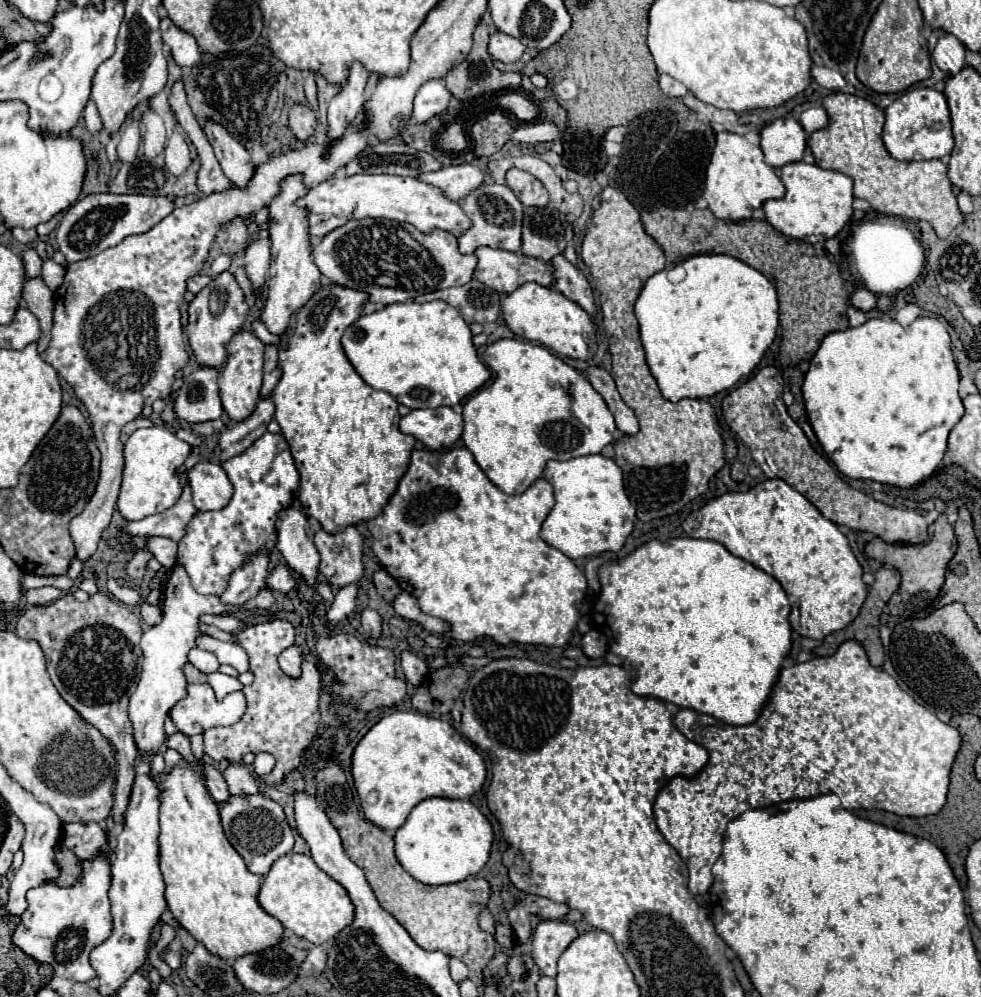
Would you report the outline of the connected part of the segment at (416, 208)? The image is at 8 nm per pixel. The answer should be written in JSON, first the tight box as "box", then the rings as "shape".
{"box":[297,175,471,237],"shape":[[[397,175],[331,177],[331,179],[323,181],[323,183],[311,187],[309,193],[301,201],[297,201],[297,203],[309,209],[311,237],[325,237],[333,229],[345,225],[349,219],[363,219],[363,217],[371,217],[371,219],[391,219],[391,221],[397,221],[397,223],[411,223],[421,233],[431,233],[433,229],[441,229],[441,231],[453,233],[455,237],[463,235],[471,227],[469,217],[463,213],[463,209],[459,207],[457,201],[451,201],[449,197],[445,197],[445,193],[439,187],[433,187],[429,183],[423,183],[423,181],[419,181],[415,177],[397,177]]]}

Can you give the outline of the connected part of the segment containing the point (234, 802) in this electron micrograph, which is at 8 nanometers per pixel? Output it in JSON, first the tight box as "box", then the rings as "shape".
{"box":[219,795,295,875],"shape":[[[253,795],[253,797],[231,797],[229,803],[221,805],[219,803],[219,813],[221,813],[221,825],[225,829],[225,835],[229,843],[235,847],[235,851],[245,859],[247,867],[255,875],[267,875],[273,863],[291,853],[295,845],[295,833],[291,825],[285,819],[285,813],[279,803],[265,795]]]}

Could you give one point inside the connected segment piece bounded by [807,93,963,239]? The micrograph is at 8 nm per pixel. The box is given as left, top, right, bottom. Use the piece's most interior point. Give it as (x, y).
(919, 190)

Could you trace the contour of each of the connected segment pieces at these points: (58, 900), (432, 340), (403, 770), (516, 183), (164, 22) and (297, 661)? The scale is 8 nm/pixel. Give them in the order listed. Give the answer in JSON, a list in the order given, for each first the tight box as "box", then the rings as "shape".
[{"box":[13,857,111,981],"shape":[[[105,857],[95,861],[83,861],[83,875],[73,887],[41,885],[29,889],[27,893],[27,911],[21,915],[21,923],[13,933],[13,943],[33,957],[37,963],[47,963],[53,967],[57,977],[71,981],[89,981],[95,977],[93,967],[89,965],[89,953],[93,947],[101,945],[111,929],[111,905],[107,891],[111,885],[111,869]]]},{"box":[341,301,491,409],"shape":[[[445,301],[387,305],[349,325],[341,343],[367,385],[391,393],[409,409],[453,407],[491,379],[491,371],[477,355],[469,325]]]},{"box":[353,711,487,829],"shape":[[[395,711],[375,723],[369,733],[359,741],[353,751],[353,779],[361,799],[365,817],[381,829],[399,829],[411,809],[429,797],[447,797],[447,799],[469,799],[479,793],[485,779],[487,767],[483,757],[475,747],[463,739],[447,721],[421,715],[417,711]]]},{"box":[507,169,549,207],"shape":[[[509,169],[507,171],[507,185],[517,195],[517,199],[525,207],[545,207],[549,203],[549,193],[539,179],[529,175],[527,171]]]},{"box":[161,17,201,67],"shape":[[[169,17],[161,19],[161,37],[171,47],[171,55],[181,67],[195,67],[201,63],[201,51],[195,37],[181,31]]]},{"box":[279,645,303,679],"shape":[[[291,645],[279,655],[279,667],[285,675],[299,679],[301,677],[301,663],[303,663],[303,647],[301,645]]]}]

